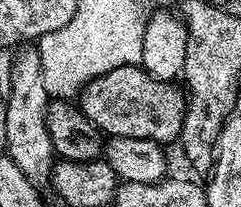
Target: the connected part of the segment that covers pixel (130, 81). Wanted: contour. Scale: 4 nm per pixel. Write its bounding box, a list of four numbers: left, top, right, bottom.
[79,65,185,144]

